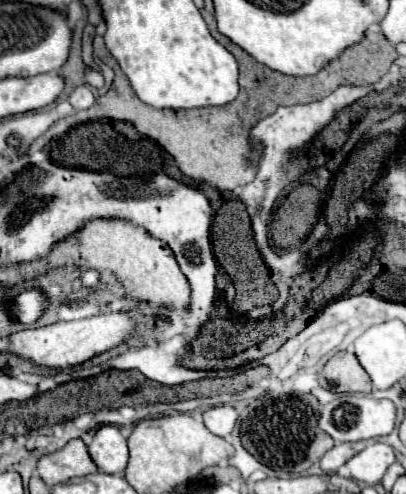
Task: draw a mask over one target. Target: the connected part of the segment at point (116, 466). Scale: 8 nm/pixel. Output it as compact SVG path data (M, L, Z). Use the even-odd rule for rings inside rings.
M102 425L96 429L88 453L102 473L122 475L128 463L128 445L116 425Z

